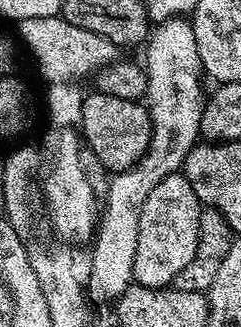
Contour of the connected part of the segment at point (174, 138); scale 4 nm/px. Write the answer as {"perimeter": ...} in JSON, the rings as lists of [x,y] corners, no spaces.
{"perimeter":[[[189,19],[162,21],[150,32],[144,46],[145,74],[147,75],[147,108],[153,124],[149,150],[127,171],[112,178],[103,201],[103,214],[95,233],[89,257],[89,283],[87,297],[94,306],[116,302],[134,284],[135,243],[139,239],[139,215],[143,215],[143,203],[147,195],[167,179],[167,175],[178,172],[184,160],[198,144],[201,137],[200,121],[207,100],[207,89],[201,86],[203,70],[195,41],[193,22]]]}

